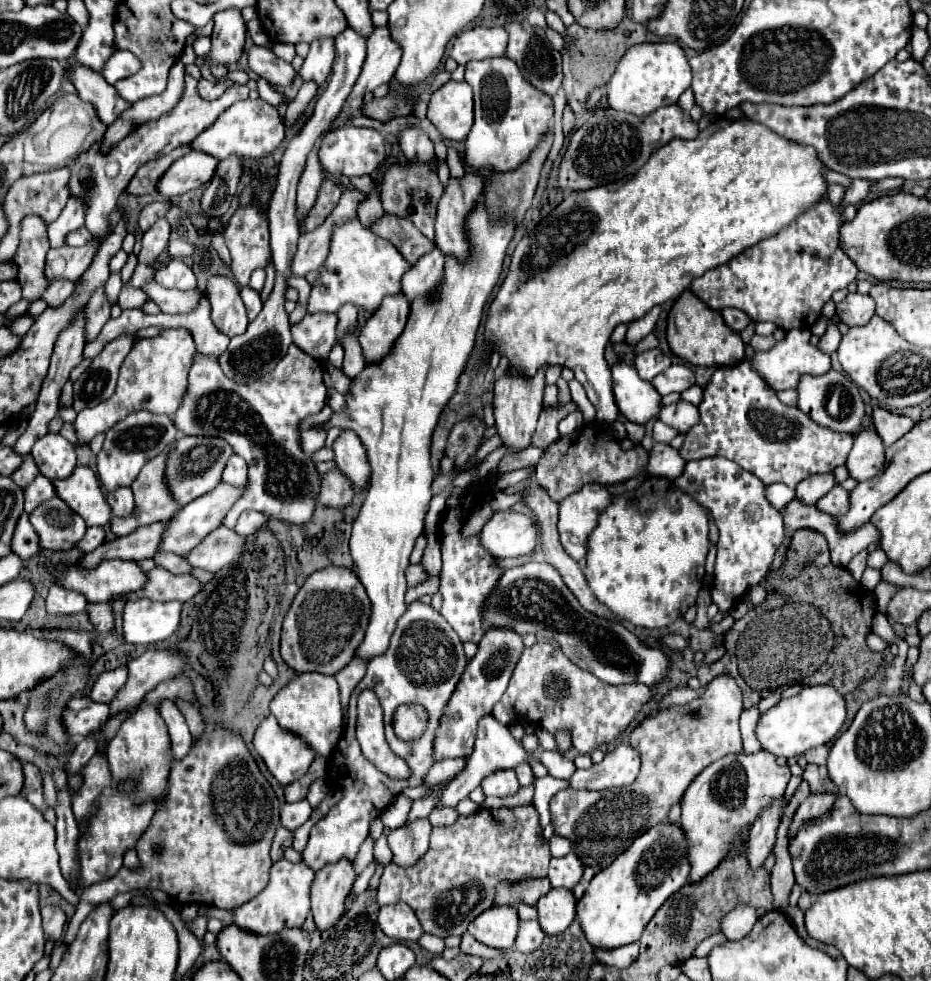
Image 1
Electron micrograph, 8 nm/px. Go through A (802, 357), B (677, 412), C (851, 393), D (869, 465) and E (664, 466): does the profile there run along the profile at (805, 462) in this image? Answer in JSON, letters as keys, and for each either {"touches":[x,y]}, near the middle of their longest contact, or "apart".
{"A":{"touches":[761,377]},"B":{"touches":[696,423]},"C":{"touches":[822,425]},"D":{"touches":[850,449]},"E":{"touches":[682,457]}}

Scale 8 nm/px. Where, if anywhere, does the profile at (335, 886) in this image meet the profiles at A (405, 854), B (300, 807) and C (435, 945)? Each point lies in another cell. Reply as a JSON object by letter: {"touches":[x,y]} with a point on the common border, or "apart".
{"A":"apart","B":"apart","C":"apart"}

